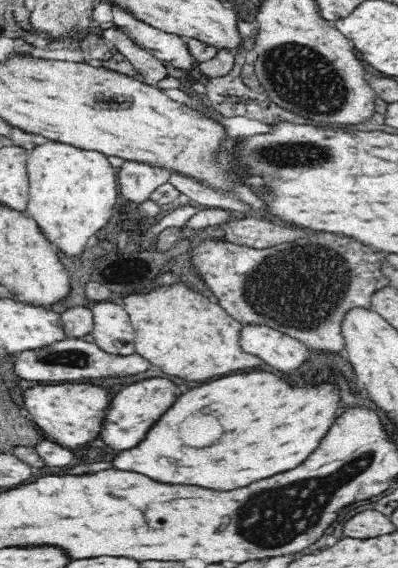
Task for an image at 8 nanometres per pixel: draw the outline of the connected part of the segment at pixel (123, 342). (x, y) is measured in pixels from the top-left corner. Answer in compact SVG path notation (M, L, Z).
M94 302L93 331L95 343L104 352L126 356L136 353L134 329L126 309L114 302Z

